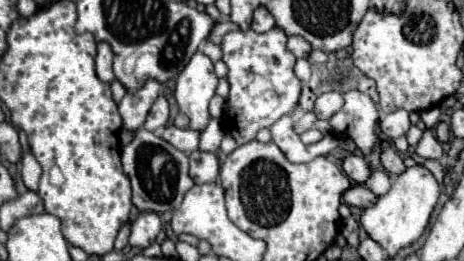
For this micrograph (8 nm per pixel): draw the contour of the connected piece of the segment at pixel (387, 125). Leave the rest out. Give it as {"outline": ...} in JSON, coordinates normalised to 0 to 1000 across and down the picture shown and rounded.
{"outline":[[[849,421],[841,437],[828,437],[819,452],[819,498],[832,529],[841,536],[853,536],[858,521],[875,513],[884,490],[884,452],[879,452],[879,429],[875,421]]]}

